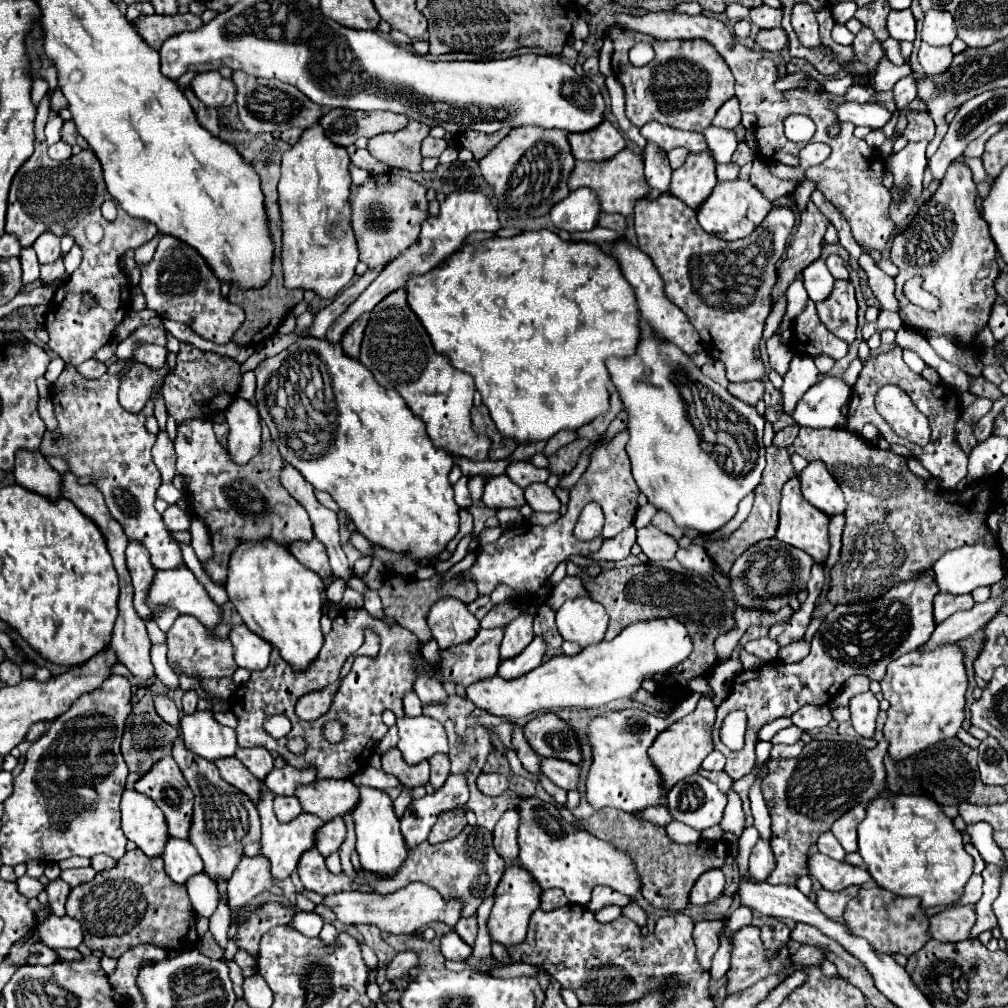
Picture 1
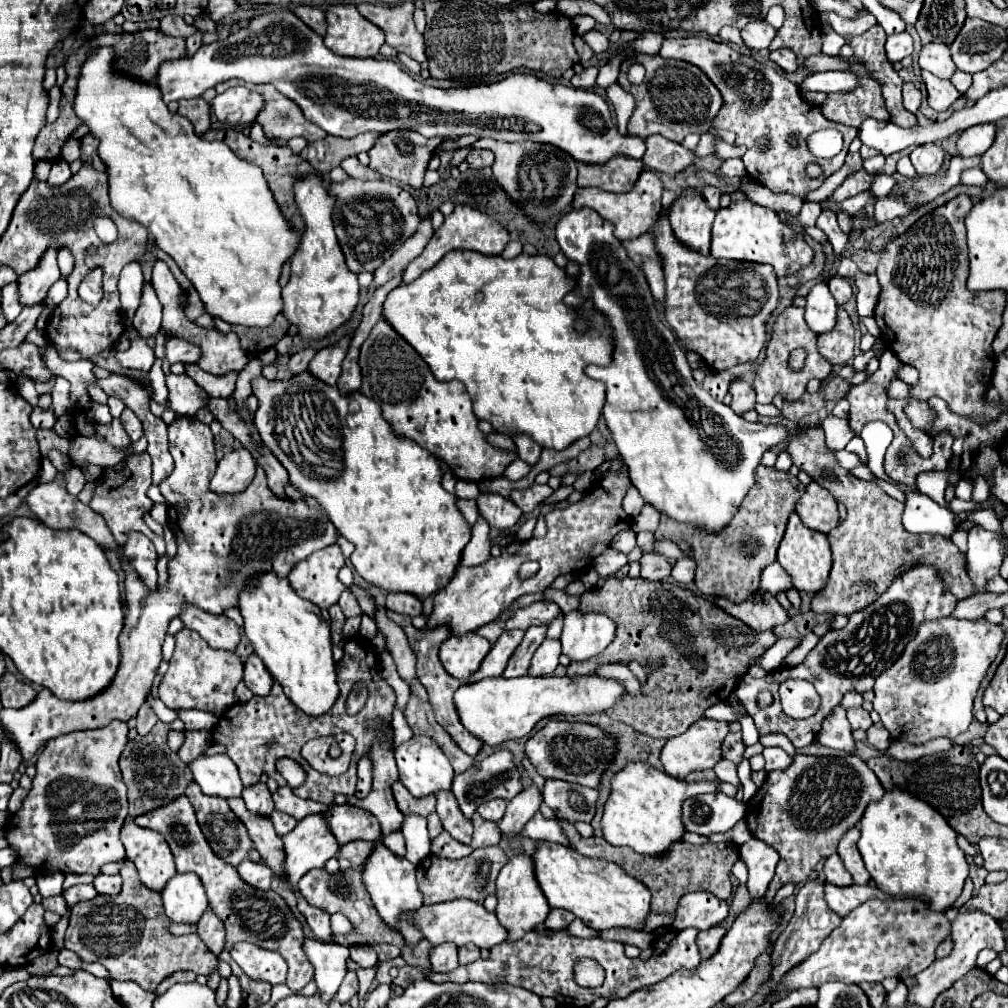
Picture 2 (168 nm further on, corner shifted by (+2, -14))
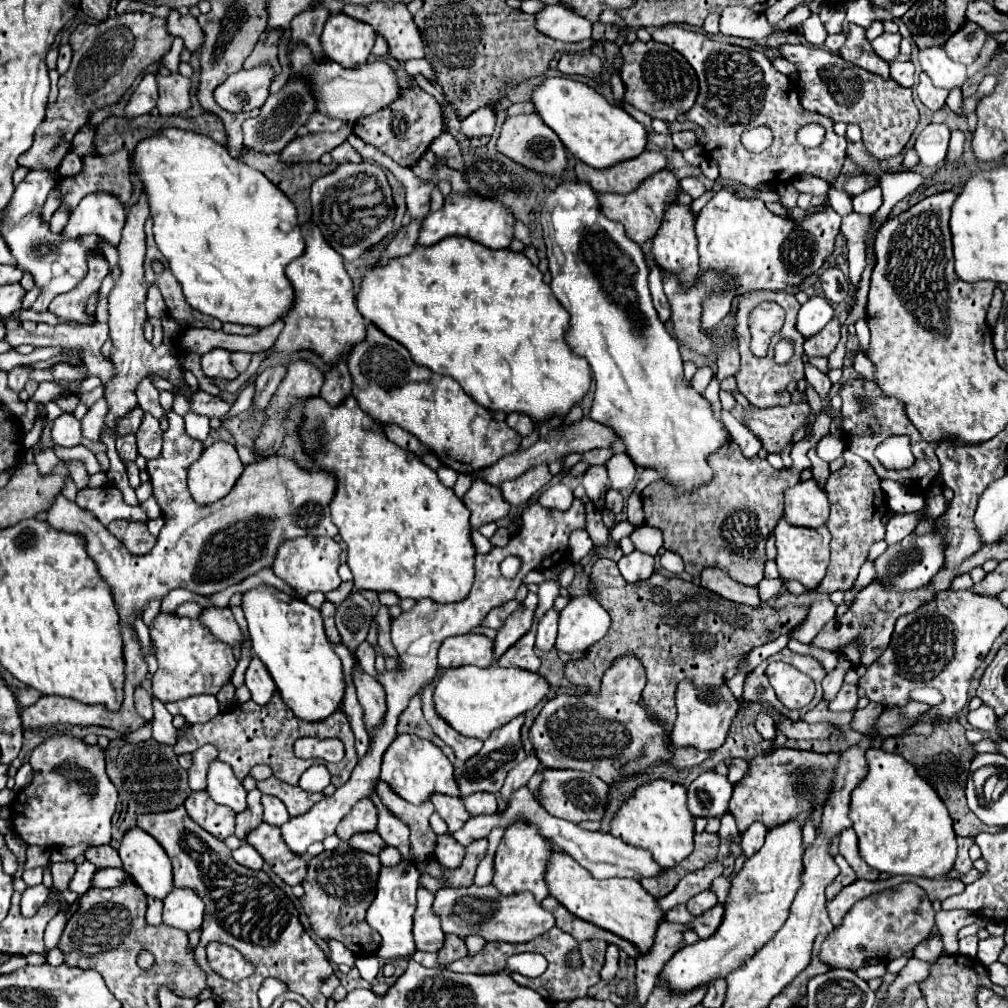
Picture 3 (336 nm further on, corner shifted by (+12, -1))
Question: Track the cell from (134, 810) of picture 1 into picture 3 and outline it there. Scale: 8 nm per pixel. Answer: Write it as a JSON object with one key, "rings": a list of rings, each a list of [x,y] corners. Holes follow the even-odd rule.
{"rings":[[[131,827],[125,831],[119,857],[123,861],[125,871],[135,879],[135,883],[149,897],[163,899],[173,887],[171,861],[167,853],[139,827]]]}

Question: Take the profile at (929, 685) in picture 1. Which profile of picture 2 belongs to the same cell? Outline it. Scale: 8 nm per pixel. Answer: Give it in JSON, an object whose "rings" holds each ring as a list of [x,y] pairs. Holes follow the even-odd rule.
{"rings":[[[939,618],[931,622],[923,622],[915,634],[915,638],[905,646],[903,654],[879,678],[875,680],[873,692],[873,708],[881,716],[883,726],[889,730],[891,738],[907,740],[911,744],[925,744],[933,738],[955,738],[965,732],[973,720],[973,700],[977,690],[995,660],[1005,638],[1005,628],[1001,624],[991,624],[985,618],[979,620],[963,620],[963,618]]]}

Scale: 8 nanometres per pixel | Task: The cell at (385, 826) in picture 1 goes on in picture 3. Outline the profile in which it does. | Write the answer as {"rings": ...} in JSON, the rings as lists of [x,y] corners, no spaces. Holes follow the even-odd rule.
{"rings":[[[399,861],[393,867],[381,865],[381,873],[377,879],[377,893],[367,909],[367,923],[377,929],[383,937],[381,947],[377,955],[381,959],[395,959],[395,957],[407,957],[415,951],[413,941],[413,915],[417,907],[417,881],[419,881],[419,869],[415,865],[405,865],[405,861]]]}

